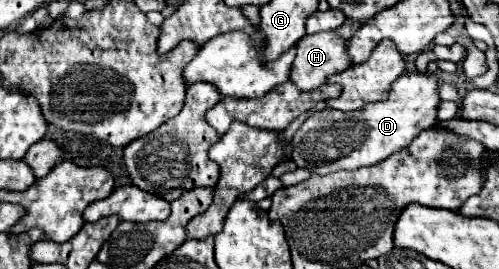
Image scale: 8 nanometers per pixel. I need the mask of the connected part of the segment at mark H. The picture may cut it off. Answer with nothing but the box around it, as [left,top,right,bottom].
[290,33,350,91]

